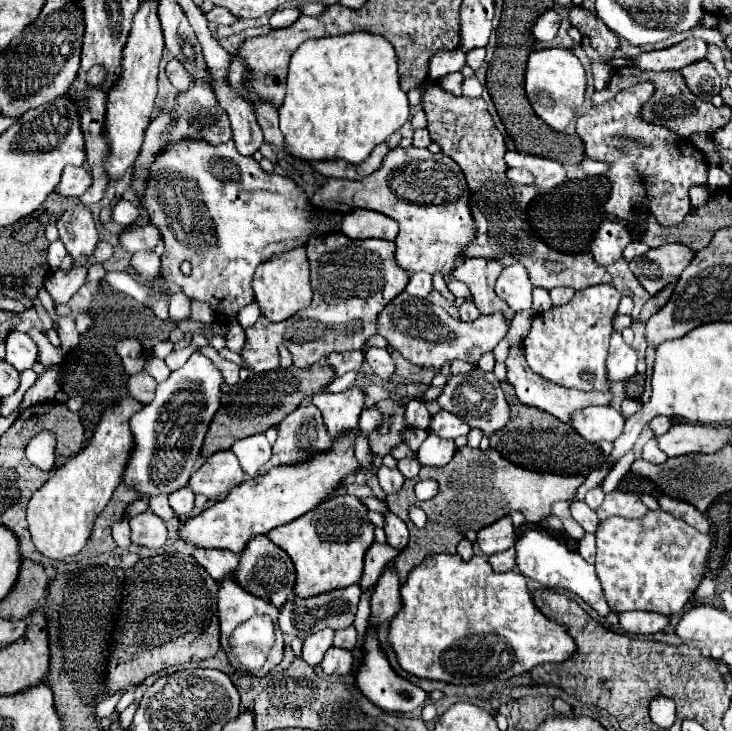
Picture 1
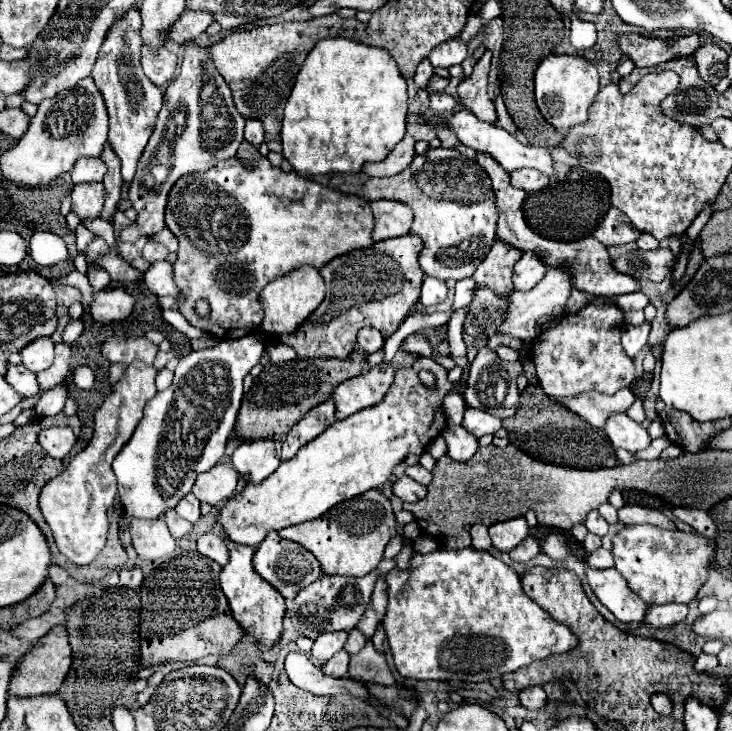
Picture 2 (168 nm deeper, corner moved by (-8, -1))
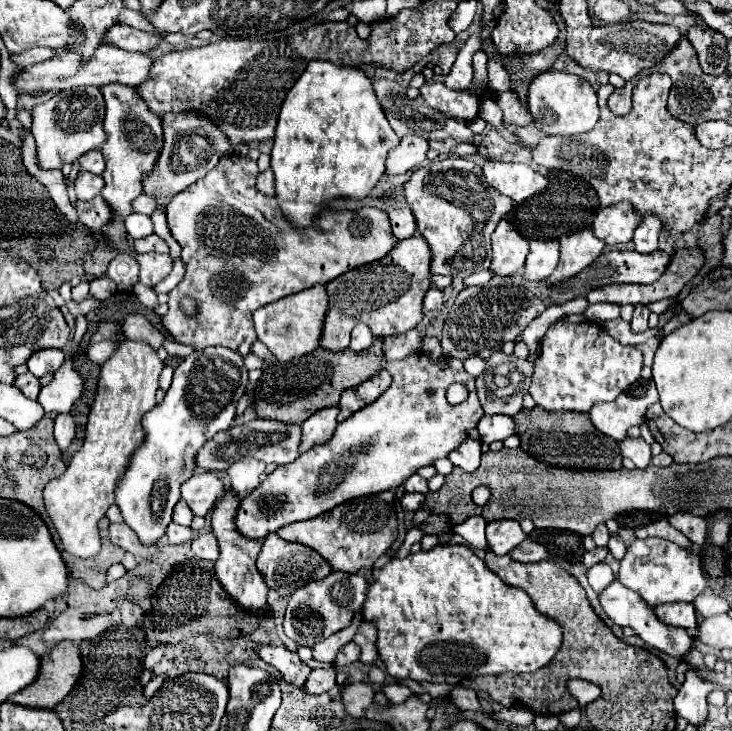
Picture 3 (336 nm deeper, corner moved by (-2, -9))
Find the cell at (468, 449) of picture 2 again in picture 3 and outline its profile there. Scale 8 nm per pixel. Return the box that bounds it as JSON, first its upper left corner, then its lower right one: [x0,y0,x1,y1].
[448,437,482,473]

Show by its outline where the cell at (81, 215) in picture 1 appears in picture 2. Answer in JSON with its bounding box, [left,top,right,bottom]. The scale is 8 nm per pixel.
[72,183,104,221]

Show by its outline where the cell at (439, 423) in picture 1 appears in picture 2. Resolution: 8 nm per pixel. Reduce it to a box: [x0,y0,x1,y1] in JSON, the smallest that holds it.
[462,409,502,437]

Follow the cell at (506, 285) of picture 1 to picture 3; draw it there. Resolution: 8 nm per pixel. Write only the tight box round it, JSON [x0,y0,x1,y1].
[524,241,560,279]

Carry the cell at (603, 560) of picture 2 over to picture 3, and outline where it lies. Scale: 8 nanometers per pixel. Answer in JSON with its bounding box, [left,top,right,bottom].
[588,563,614,593]

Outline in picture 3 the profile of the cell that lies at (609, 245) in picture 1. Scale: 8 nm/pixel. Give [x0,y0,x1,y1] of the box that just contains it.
[592,203,640,245]

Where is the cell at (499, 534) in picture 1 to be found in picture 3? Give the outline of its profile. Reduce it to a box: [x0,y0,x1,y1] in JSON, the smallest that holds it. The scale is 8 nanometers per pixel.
[486,519,528,555]

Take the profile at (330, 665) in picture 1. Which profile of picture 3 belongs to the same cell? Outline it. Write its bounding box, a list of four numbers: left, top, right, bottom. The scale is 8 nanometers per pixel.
[304,665,336,695]

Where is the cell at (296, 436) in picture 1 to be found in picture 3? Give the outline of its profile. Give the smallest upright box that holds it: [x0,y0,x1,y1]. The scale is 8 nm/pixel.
[300,407,338,453]

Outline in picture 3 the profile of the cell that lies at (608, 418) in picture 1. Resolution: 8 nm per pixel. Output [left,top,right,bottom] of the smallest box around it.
[620,437,652,469]

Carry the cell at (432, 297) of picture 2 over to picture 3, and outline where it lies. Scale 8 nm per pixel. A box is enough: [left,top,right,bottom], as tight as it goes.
[424,289,444,313]

